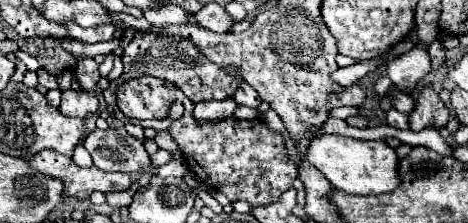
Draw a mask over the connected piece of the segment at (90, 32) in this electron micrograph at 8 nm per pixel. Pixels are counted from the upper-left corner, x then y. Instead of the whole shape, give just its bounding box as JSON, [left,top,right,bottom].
[64,23,114,43]

